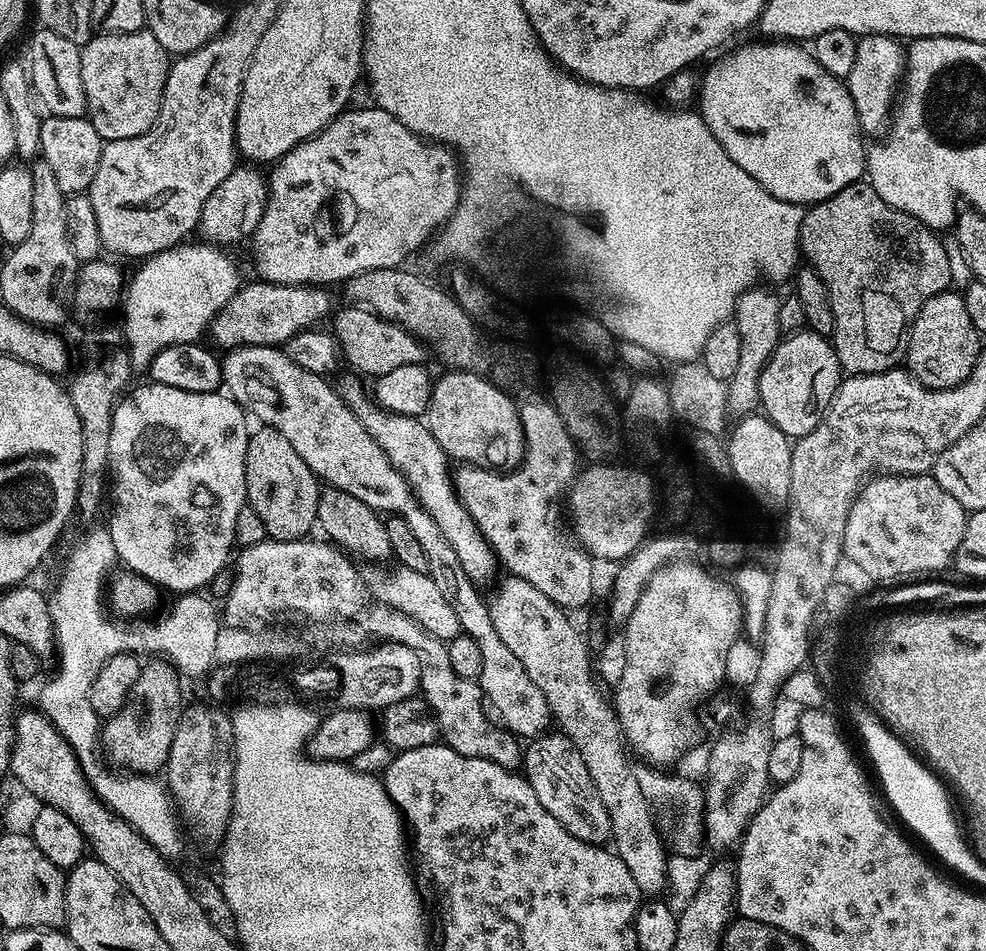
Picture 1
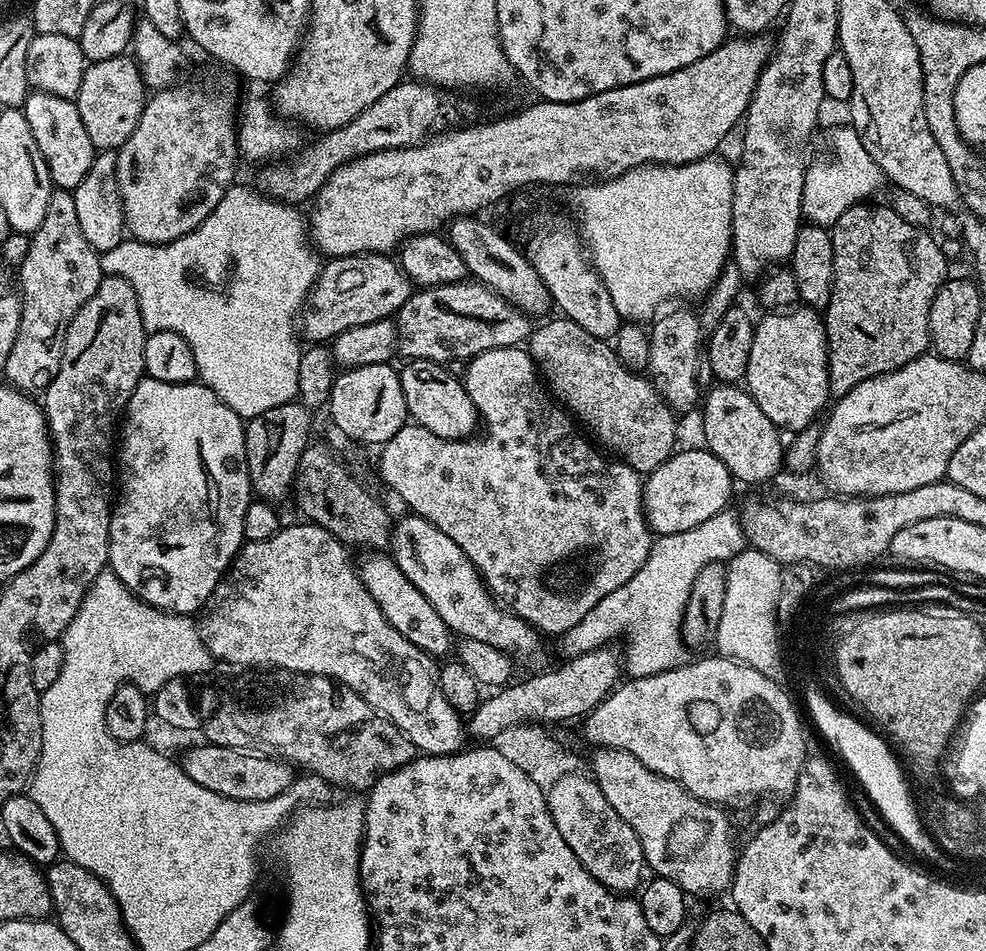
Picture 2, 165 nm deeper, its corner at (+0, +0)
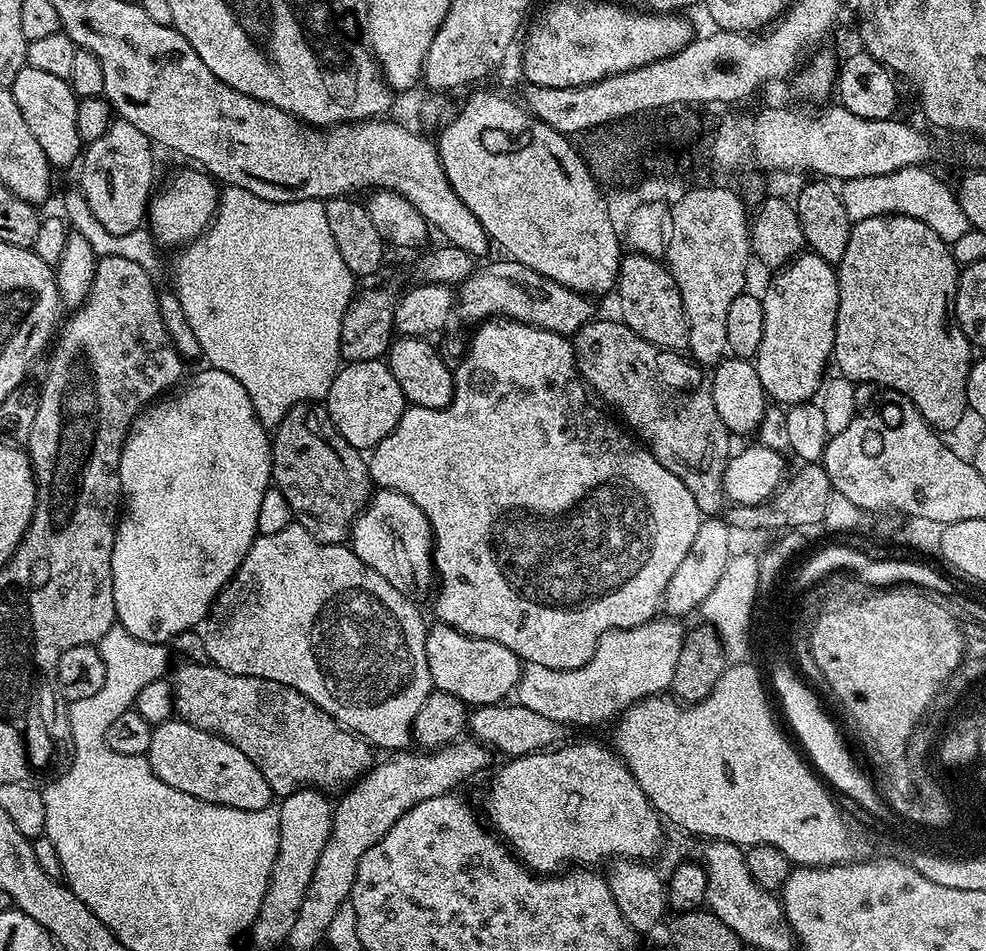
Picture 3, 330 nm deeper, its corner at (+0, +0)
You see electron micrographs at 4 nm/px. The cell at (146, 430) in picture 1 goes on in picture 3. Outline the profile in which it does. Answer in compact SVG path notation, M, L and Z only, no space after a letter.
M211 366L205 369L177 396L157 399L140 411L120 451L123 512L112 551L114 606L119 627L142 642L168 644L203 621L256 541L262 494L272 484L270 432L258 418L250 394L238 378Z

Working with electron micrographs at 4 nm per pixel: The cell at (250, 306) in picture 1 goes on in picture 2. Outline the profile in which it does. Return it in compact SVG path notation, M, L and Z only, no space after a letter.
M385 253L333 257L321 267L315 286L309 293L312 312L303 315L303 335L309 343L322 344L335 339L342 330L389 319L409 300L413 291L408 275L393 257Z

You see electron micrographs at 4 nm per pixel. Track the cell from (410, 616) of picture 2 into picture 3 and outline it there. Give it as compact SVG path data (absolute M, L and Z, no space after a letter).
M436 622L433 625L428 628L422 656L428 659L428 676L435 691L454 694L469 706L499 704L515 693L522 667L520 657L493 640L467 636L448 624Z

